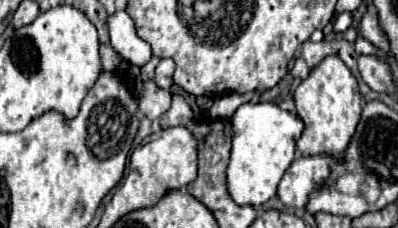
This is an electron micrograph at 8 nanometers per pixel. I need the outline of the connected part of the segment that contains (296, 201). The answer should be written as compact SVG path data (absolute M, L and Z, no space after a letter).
M324 155L296 159L278 185L278 199L286 207L302 209L308 201L310 191L326 183L330 175L330 163L332 159Z

